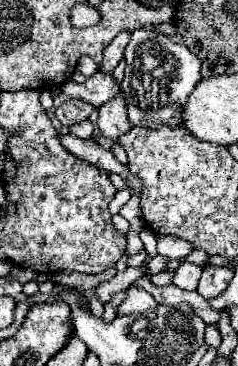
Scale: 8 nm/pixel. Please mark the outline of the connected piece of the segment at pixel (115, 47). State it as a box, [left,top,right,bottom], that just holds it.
[100,32,130,74]

